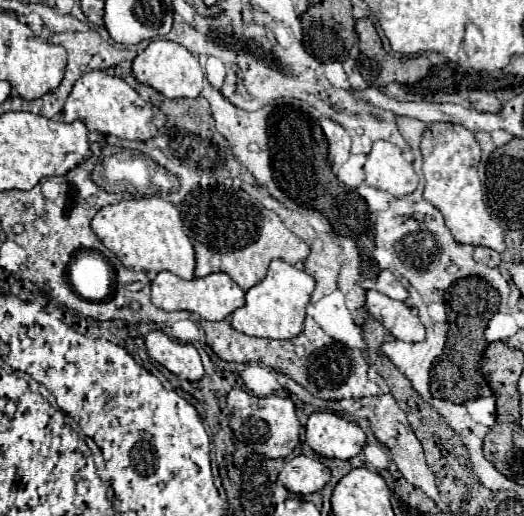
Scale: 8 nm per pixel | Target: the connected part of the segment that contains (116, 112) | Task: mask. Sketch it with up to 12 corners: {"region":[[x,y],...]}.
{"region":[[105,70],[75,82],[65,122],[125,140],[163,136],[167,118]]}

